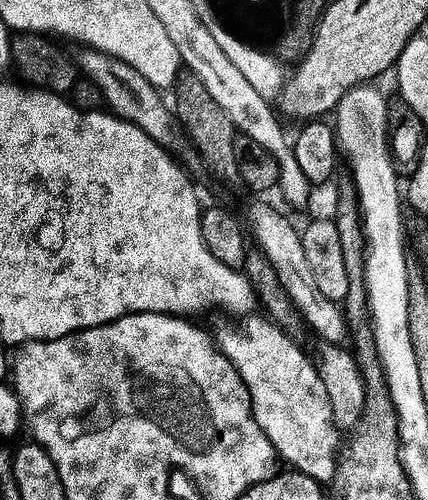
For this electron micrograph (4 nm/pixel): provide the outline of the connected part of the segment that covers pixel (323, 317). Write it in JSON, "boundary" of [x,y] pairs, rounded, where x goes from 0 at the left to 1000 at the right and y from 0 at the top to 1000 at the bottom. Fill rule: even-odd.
{"boundary":[[[598,414],[589,422],[584,470],[596,492],[614,504],[631,530],[640,534],[650,560],[668,578],[678,602],[685,604],[694,626],[710,638],[717,652],[731,664],[738,660],[764,688],[811,688],[818,678],[818,656],[806,616],[752,588],[715,516],[715,498],[706,498],[706,468],[696,454],[692,462],[689,450],[659,424],[643,422],[636,414]]]}

